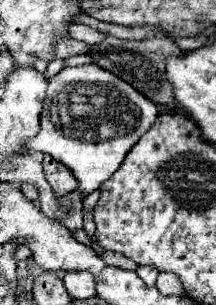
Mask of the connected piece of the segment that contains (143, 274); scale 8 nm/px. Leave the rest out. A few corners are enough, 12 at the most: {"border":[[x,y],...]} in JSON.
{"border":[[141,265],[137,275],[145,281],[147,287],[155,285],[159,275],[155,267]]}

